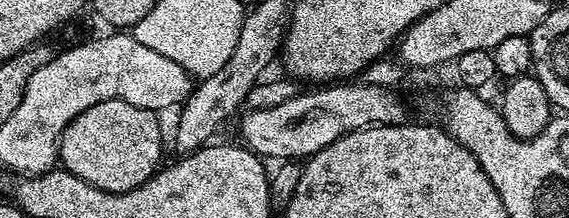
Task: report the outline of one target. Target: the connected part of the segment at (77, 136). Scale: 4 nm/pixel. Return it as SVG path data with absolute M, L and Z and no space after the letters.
M108 99L88 107L62 133L58 141L61 168L109 193L127 193L157 173L162 161L162 125L153 109L136 107L120 99Z

